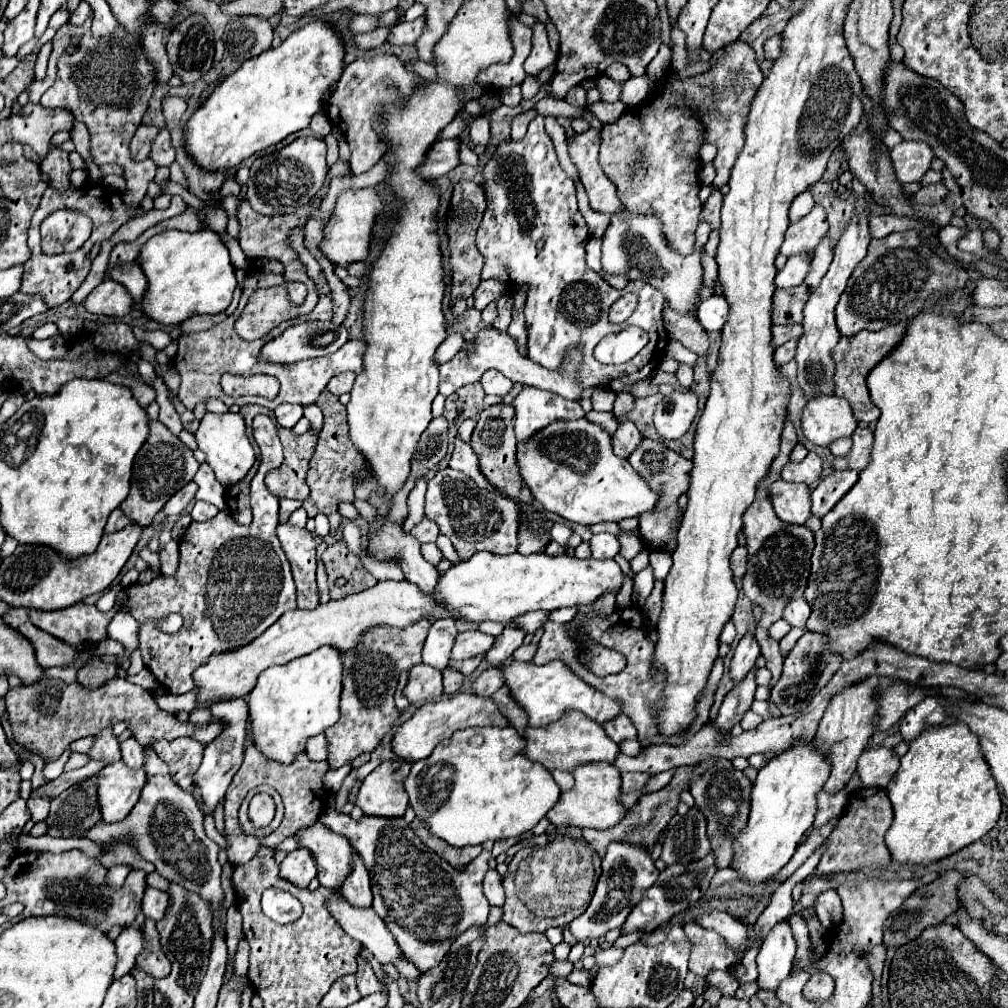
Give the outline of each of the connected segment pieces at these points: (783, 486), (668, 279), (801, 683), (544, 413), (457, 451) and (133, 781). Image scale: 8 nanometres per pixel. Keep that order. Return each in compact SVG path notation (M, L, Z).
M776 481L769 487L769 497L773 509L784 521L792 525L804 525L810 517L810 489L805 483Z
M626 207L616 211L610 217L610 225L602 237L602 271L608 275L628 275L628 279L642 279L662 291L672 309L680 313L694 313L696 293L702 285L701 250L707 243L711 232L710 225L699 220L695 231L695 251L691 255L676 255L672 247L668 247L668 239L664 239L660 219L656 215L632 215Z
M804 631L804 635L798 639L794 649L784 659L782 677L772 687L770 701L780 709L782 715L800 713L804 707L808 707L812 697L828 683L828 679L838 671L840 663L842 663L842 657L836 655L834 651L828 651L828 639L824 639L824 635Z
M522 387L522 391L514 399L514 411L514 429L518 441L528 439L554 419L584 417L584 409L578 401L570 401L536 387Z
M460 437L454 439L454 451L452 451L452 457L450 457L450 463L448 463L448 465L450 465L452 469L458 469L458 471L466 473L468 477L472 477L478 487L482 487L482 489L494 489L494 487L484 479L484 475L480 473L480 469L478 469L478 457L474 455L472 447L470 447L466 441L462 441Z
M122 761L108 765L98 775L98 803L106 823L118 823L128 817L140 799L140 791L148 781L146 771L132 771Z

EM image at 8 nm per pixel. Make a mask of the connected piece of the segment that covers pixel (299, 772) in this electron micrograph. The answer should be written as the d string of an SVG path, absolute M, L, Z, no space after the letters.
M248 745L248 747L246 747L246 755L244 755L244 763L242 763L242 767L238 769L238 773L234 775L234 779L232 779L230 787L228 787L228 793L226 793L226 797L224 797L226 835L228 835L228 839L230 839L228 861L230 861L232 865L240 865L240 863L246 863L248 859L252 859L252 855L258 851L258 841L252 841L252 837L244 835L242 829L240 829L240 825L238 825L238 807L240 807L240 803L244 801L246 793L248 793L252 787L262 785L262 783L268 783L268 785L272 785L272 787L282 795L282 799L284 799L284 809L286 809L286 811L284 811L284 819L282 819L280 827L278 827L274 833L270 833L268 837L264 837L264 841L262 841L266 847L276 847L276 845L280 845L286 837L294 835L296 831L300 831L300 829L304 829L304 827L308 827L308 825L312 825L312 823L316 823L316 821L320 819L320 813L322 813L322 811L320 811L320 807L316 809L316 801L318 801L320 797L324 797L324 801L328 799L328 793L326 793L326 789L324 789L324 775L328 773L328 769L330 769L330 767L328 767L328 761L310 761L306 753L296 755L296 759L294 759L292 763L288 763L288 765L284 765L284 763L274 763L272 759L266 759L266 757L258 751L258 747Z

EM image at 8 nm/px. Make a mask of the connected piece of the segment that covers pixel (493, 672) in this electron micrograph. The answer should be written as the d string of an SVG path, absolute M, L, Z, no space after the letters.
M490 667L490 669L486 669L486 671L474 681L472 693L476 693L476 695L492 695L492 693L498 691L502 685L504 685L502 669L500 669L500 667Z

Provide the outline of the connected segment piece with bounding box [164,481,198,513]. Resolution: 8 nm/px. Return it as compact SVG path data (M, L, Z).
M190 481L188 485L184 485L176 495L170 497L170 501L164 505L164 513L182 513L186 509L186 505L194 499L198 491L198 485L194 481Z

